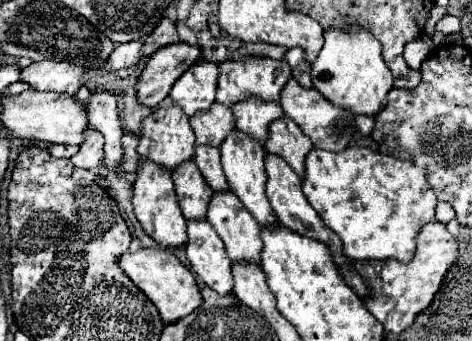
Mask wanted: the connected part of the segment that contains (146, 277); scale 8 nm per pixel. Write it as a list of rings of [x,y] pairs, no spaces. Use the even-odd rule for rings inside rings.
[[[141,248],[137,252],[125,252],[119,256],[119,266],[147,294],[147,298],[157,304],[165,324],[191,314],[201,304],[195,276],[175,258],[173,252],[165,248]]]

